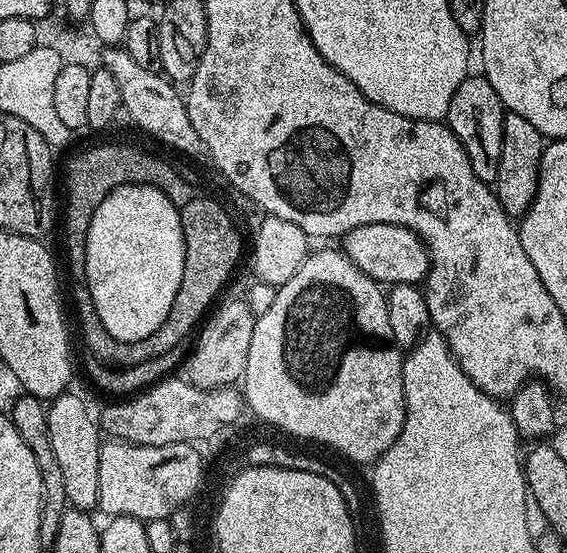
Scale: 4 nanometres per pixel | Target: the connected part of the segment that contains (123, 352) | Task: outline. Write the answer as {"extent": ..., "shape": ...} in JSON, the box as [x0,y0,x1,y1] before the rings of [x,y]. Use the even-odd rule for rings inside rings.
{"extent":[65,196,241,366],"shape":[[[195,196],[191,202],[183,204],[179,211],[184,234],[183,279],[163,325],[155,334],[149,335],[146,339],[140,339],[139,342],[121,342],[108,334],[107,328],[99,322],[90,288],[85,282],[86,248],[81,250],[81,256],[73,256],[73,252],[65,256],[71,278],[71,294],[75,302],[83,342],[88,350],[86,353],[90,357],[105,365],[126,366],[160,356],[176,349],[169,344],[169,340],[173,340],[173,343],[180,347],[185,342],[184,339],[189,334],[192,335],[196,326],[216,303],[219,292],[241,256],[241,234],[228,212],[213,198]],[[161,340],[165,340],[165,344],[161,344]]]}

